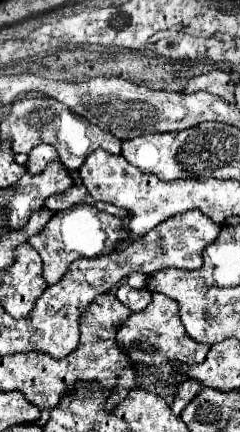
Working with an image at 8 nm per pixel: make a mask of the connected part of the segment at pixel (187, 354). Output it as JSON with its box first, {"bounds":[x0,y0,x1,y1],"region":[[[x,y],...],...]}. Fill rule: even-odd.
{"bounds":[116,292,210,378],"region":[[[152,292],[152,302],[148,304],[148,308],[144,312],[130,314],[130,318],[120,326],[120,330],[116,334],[116,342],[120,346],[128,348],[130,362],[138,372],[150,372],[156,378],[170,378],[172,374],[176,374],[176,370],[170,366],[170,360],[176,360],[180,364],[198,364],[206,358],[206,354],[210,350],[208,344],[196,342],[188,336],[188,332],[180,320],[176,300],[172,300],[164,294],[156,294],[156,292]],[[136,342],[148,342],[154,348],[154,352],[140,352],[134,346]]]}

